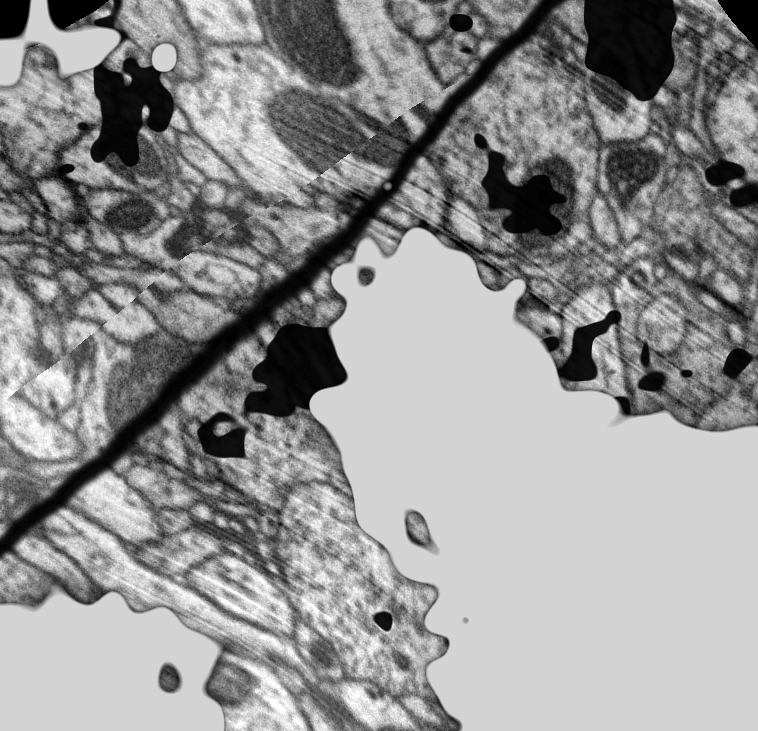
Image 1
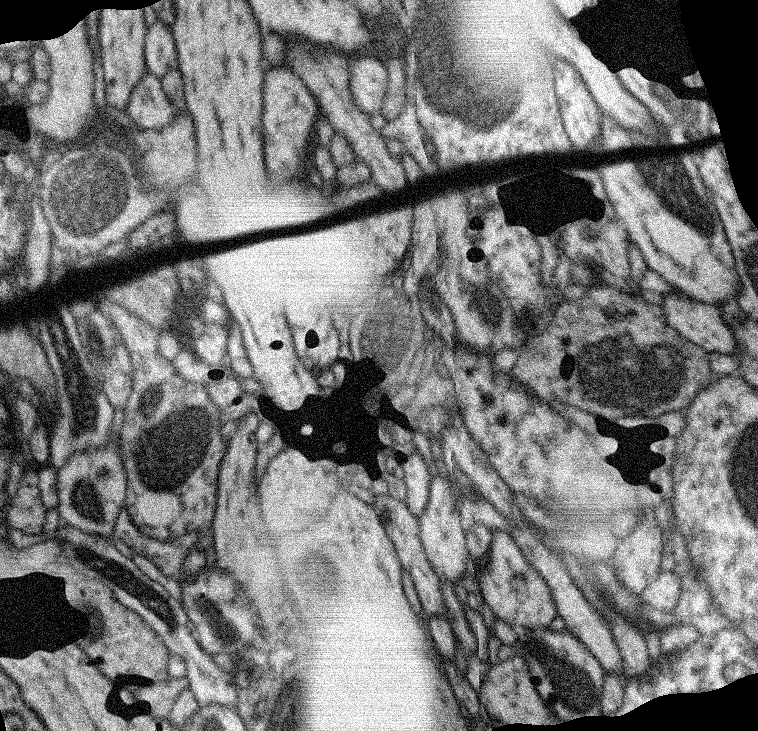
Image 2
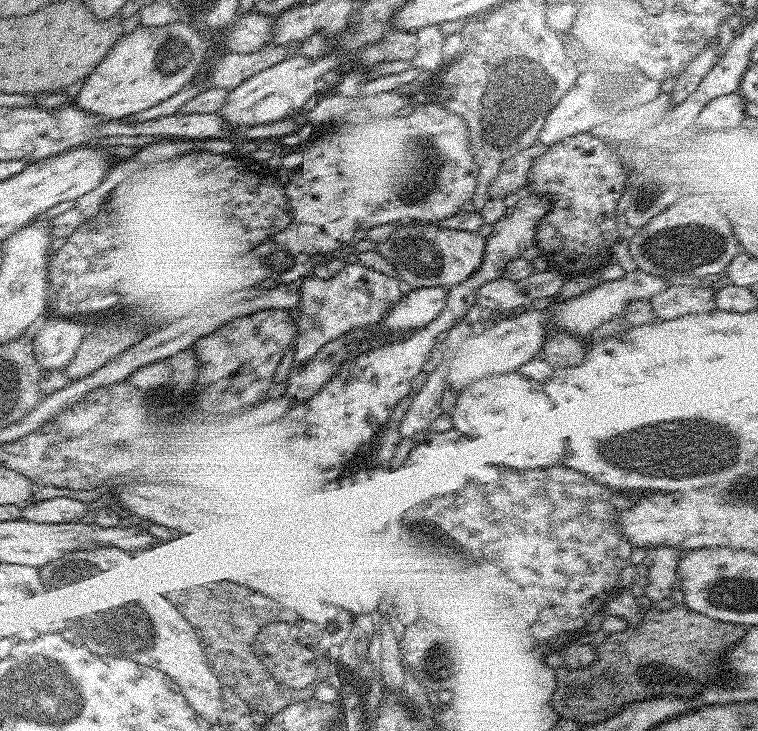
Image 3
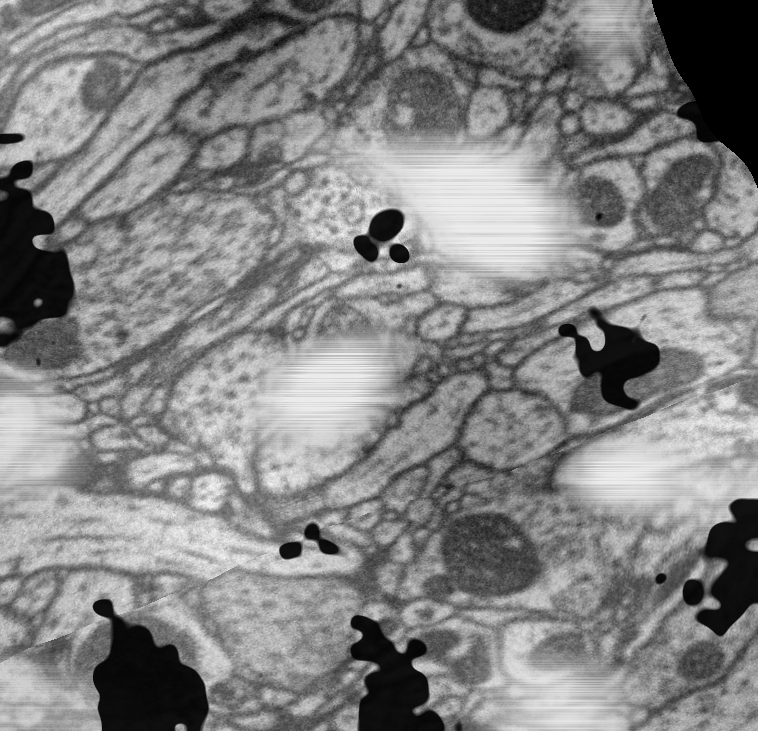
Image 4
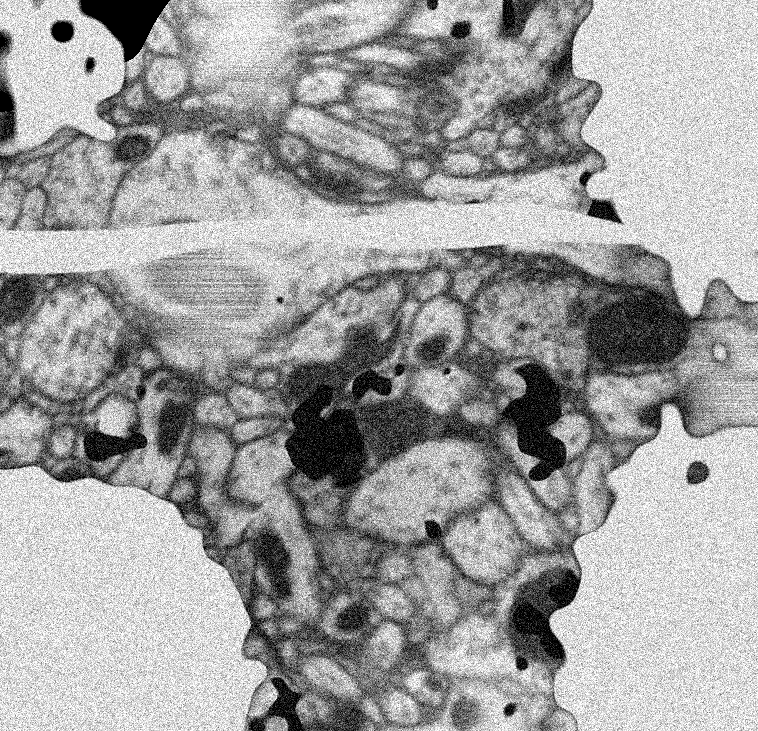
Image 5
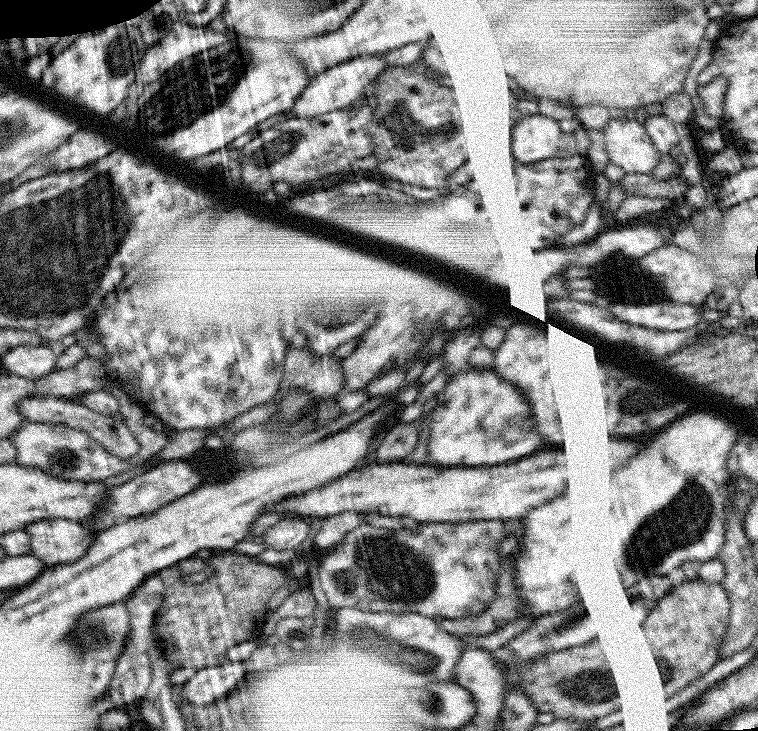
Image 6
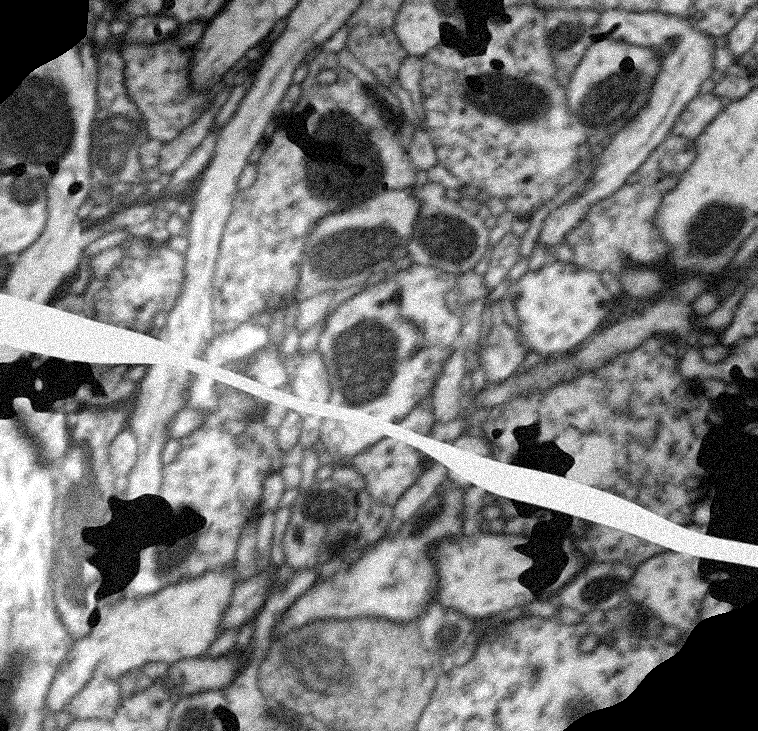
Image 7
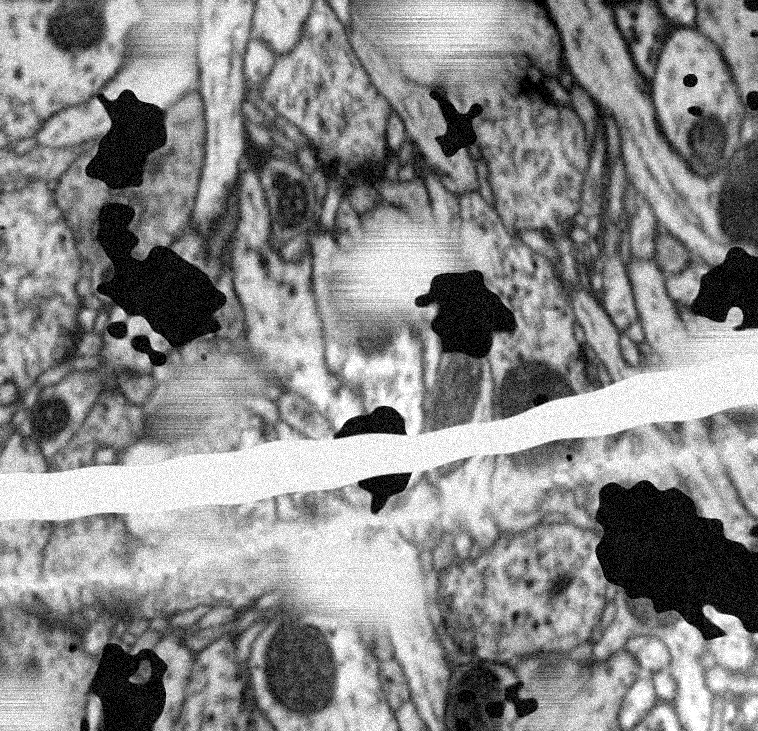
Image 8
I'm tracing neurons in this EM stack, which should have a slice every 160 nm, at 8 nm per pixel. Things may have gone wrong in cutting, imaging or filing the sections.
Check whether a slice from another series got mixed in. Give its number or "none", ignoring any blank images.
5

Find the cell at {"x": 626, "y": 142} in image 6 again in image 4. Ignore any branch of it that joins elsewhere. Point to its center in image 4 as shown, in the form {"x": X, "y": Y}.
{"x": 599, "y": 118}

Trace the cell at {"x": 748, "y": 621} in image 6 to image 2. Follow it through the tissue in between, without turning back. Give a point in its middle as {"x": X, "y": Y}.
{"x": 159, "y": 699}

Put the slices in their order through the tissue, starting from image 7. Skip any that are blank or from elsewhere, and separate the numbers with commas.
7, 8, 3, 1, 4, 2, 6

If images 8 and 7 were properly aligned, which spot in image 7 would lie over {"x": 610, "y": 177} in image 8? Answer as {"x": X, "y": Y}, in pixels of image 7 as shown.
{"x": 101, "y": 209}

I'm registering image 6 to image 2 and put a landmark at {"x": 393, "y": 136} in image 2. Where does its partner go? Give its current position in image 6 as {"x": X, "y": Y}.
{"x": 82, "y": 338}

